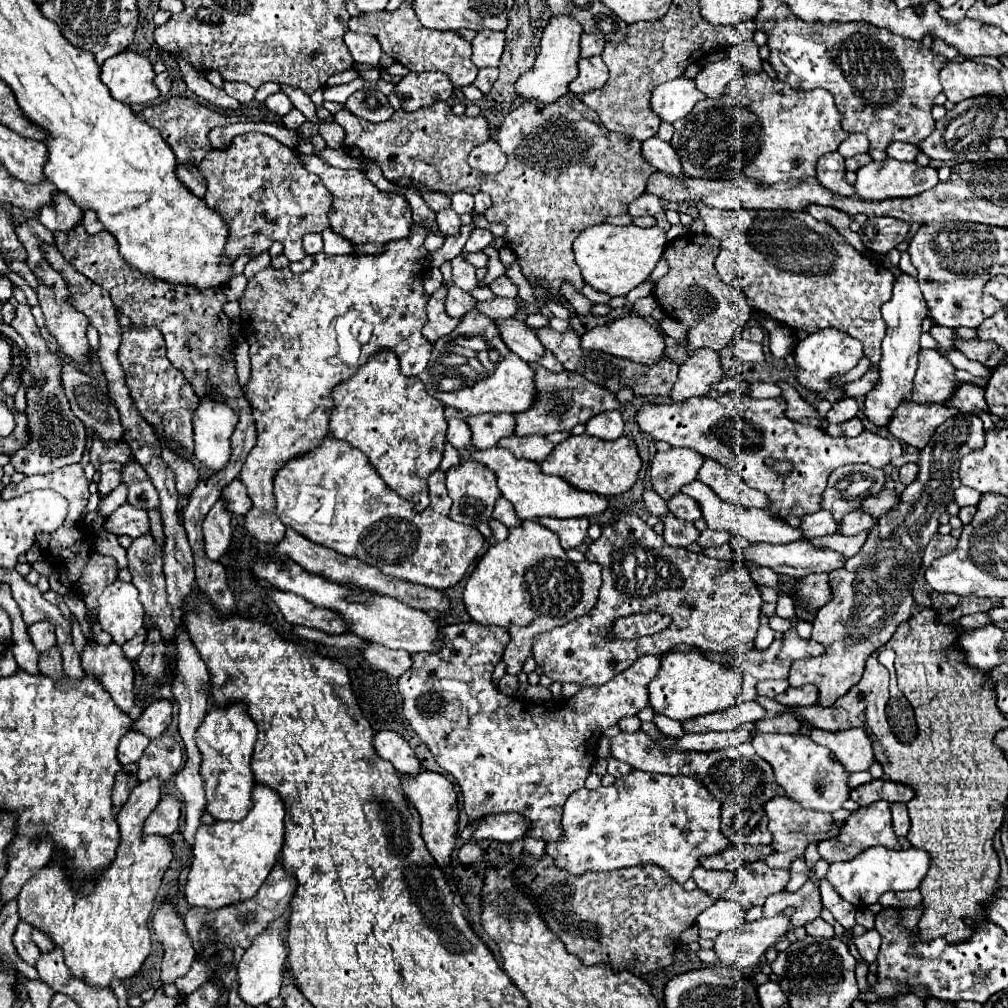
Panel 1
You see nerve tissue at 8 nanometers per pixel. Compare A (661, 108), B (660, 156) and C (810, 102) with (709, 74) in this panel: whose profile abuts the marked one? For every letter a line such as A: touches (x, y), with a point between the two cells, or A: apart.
A: touches (698, 88)
B: apart
C: touches (725, 88)

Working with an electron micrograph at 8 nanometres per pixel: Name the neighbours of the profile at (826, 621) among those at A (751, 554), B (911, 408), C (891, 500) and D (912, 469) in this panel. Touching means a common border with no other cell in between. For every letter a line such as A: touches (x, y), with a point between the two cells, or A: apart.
A: touches (838, 568)
B: touches (937, 428)
C: touches (890, 510)
D: touches (917, 474)

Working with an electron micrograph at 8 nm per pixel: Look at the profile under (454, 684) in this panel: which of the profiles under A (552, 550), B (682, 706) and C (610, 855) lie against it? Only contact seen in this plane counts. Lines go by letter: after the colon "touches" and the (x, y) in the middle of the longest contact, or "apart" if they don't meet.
A: touches (499, 627)
B: touches (652, 679)
C: touches (562, 813)

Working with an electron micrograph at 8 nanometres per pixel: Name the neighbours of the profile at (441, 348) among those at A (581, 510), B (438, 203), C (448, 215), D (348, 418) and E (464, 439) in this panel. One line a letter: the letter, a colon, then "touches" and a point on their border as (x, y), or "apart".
A: touches (481, 448)
B: apart
C: apart
D: touches (428, 392)
E: touches (470, 430)

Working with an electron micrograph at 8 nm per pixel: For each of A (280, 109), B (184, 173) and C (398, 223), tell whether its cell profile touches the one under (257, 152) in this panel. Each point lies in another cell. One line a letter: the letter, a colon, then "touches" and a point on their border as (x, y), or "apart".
A: apart
B: touches (203, 179)
C: touches (322, 184)

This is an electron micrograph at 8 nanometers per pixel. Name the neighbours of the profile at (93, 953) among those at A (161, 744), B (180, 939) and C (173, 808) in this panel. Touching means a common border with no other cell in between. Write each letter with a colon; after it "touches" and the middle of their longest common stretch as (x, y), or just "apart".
A: touches (151, 778)
B: touches (150, 922)
C: touches (145, 820)

